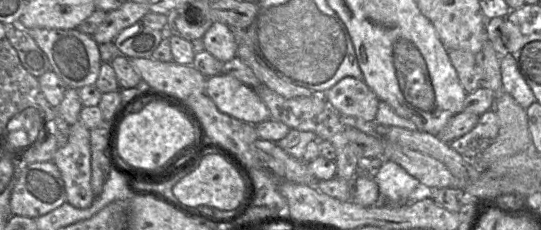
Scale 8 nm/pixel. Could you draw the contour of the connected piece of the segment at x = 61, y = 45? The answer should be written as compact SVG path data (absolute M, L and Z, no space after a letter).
M34 28L27 31L47 55L51 69L66 87L79 89L86 85L95 85L102 62L99 44L91 35L84 34L78 29Z

